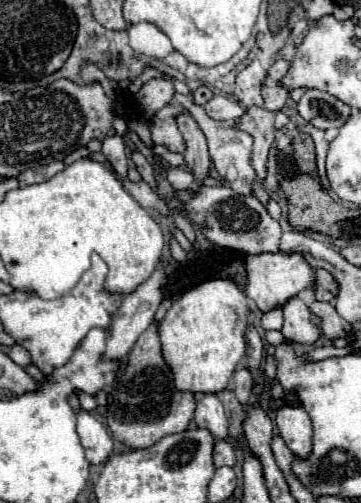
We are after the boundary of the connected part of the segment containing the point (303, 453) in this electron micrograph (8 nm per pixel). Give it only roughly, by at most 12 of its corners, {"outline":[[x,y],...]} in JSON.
{"outline":[[301,405],[277,411],[277,429],[299,459],[313,449],[311,419]]}

